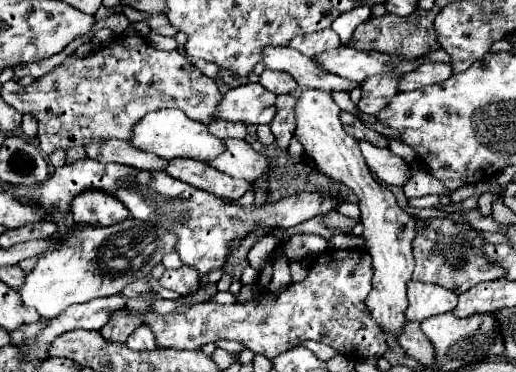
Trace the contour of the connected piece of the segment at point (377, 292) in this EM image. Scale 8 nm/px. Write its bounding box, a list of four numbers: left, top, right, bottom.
[295,89,417,335]

